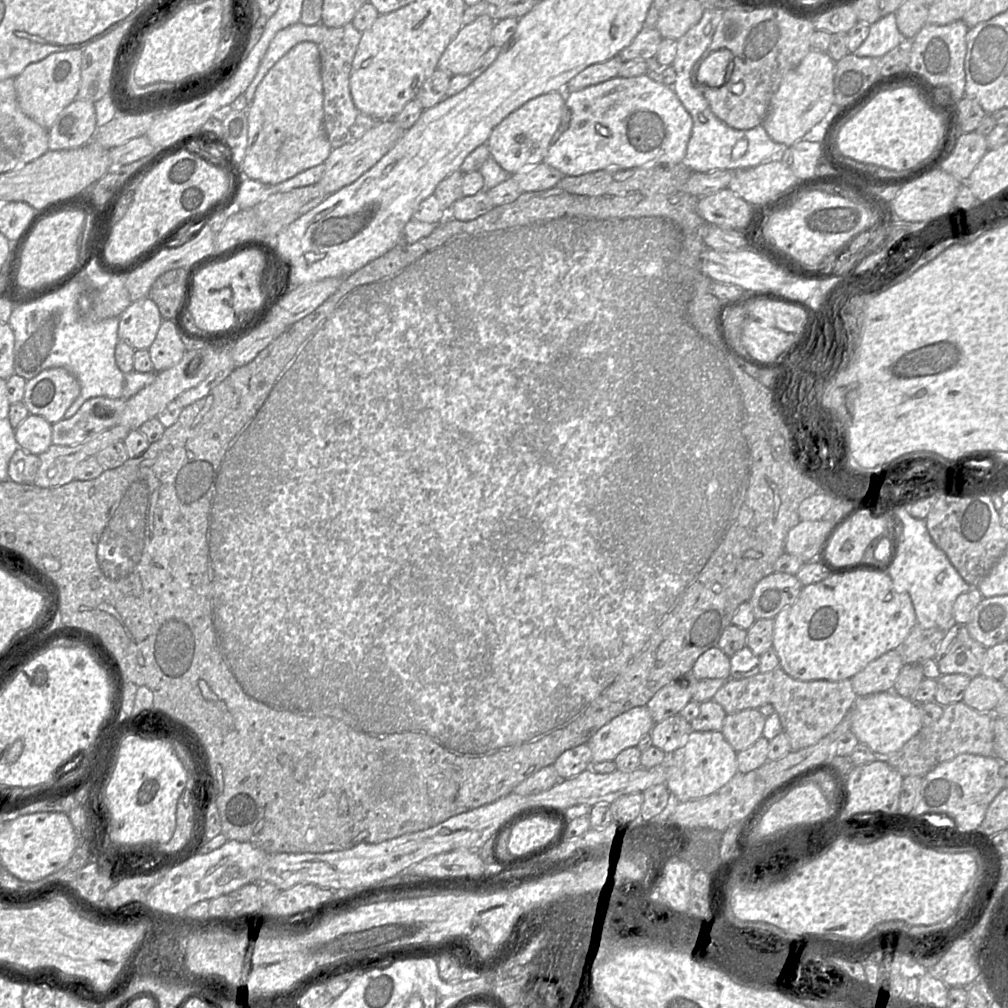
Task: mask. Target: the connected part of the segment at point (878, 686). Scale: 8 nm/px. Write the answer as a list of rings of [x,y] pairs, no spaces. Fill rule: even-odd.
[[[888,651],[850,679],[854,692],[857,696],[867,696],[891,691],[903,666],[898,652]]]

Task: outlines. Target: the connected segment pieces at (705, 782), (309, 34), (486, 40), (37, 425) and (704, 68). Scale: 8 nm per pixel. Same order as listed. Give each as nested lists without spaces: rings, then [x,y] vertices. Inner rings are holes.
[[[693,731],[687,742],[674,751],[674,773],[666,782],[669,792],[678,802],[708,796],[720,789],[737,774],[736,752],[718,731]]]
[[[301,22],[288,26],[276,33],[271,40],[257,70],[257,73],[244,92],[244,96],[250,106],[256,88],[266,75],[266,73],[274,66],[274,64],[283,57],[296,44],[304,41],[319,44],[329,28],[322,23],[315,25],[304,25]]]
[[[485,14],[462,26],[441,55],[437,69],[451,77],[469,75],[492,46],[491,33],[495,22],[491,14]]]
[[[29,414],[15,430],[19,446],[35,455],[44,453],[52,444],[52,424],[42,416]]]
[[[722,49],[711,53],[699,66],[696,81],[705,87],[719,88],[731,78],[732,54]]]

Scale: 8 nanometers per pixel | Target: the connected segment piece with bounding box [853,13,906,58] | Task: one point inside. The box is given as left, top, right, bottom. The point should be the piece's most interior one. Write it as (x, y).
(884, 35)

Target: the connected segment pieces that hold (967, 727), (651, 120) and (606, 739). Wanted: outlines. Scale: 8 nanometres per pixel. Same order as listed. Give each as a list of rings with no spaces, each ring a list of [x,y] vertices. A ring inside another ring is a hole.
[[[955,702],[943,706],[943,714],[938,721],[923,726],[922,729],[913,736],[904,746],[888,756],[878,756],[895,769],[902,777],[924,776],[938,764],[951,760],[960,754],[975,754],[981,756],[994,756],[994,731],[993,715],[977,711],[964,702]]]
[[[647,74],[632,78],[615,77],[579,91],[571,93],[565,92],[563,119],[550,142],[543,163],[559,170],[564,174],[564,176],[579,176],[598,170],[629,169],[656,165],[676,165],[681,163],[685,156],[687,143],[692,132],[692,126],[692,117],[686,111],[677,95],[670,87],[654,82]]]
[[[647,706],[616,716],[586,743],[591,750],[591,765],[614,761],[623,750],[635,746],[655,724]]]

